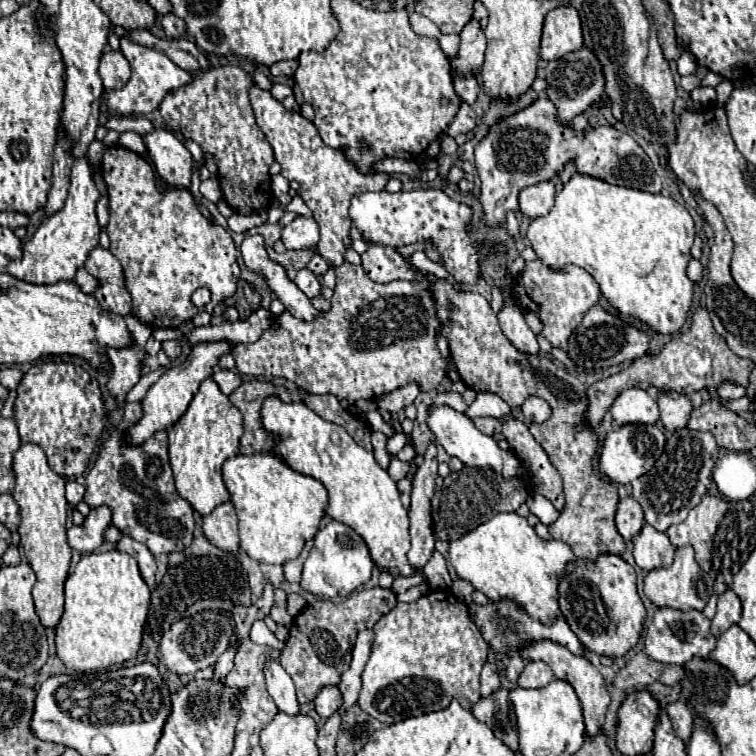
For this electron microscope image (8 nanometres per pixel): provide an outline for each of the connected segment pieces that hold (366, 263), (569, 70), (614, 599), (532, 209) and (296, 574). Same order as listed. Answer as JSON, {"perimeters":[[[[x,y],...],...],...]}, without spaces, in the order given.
{"perimeters":[[[[368,241],[368,249],[360,255],[360,259],[366,275],[376,283],[390,283],[396,279],[416,281],[418,277],[418,271],[406,263],[404,255],[388,245]]],[[[580,47],[578,51],[572,51],[560,59],[548,61],[546,65],[546,95],[548,99],[554,103],[556,107],[556,119],[560,125],[572,125],[572,119],[580,113],[586,113],[592,105],[600,103],[606,93],[604,93],[604,73],[602,73],[602,63],[598,61],[598,57],[594,55],[592,49],[588,47]]],[[[600,553],[596,561],[570,561],[558,581],[558,605],[580,643],[588,651],[608,657],[622,657],[630,651],[638,643],[646,619],[644,603],[636,591],[636,573],[614,553]]],[[[558,177],[524,187],[520,191],[520,211],[528,217],[540,217],[548,213],[548,209],[554,205],[556,181]]],[[[312,539],[304,545],[304,549],[302,549],[302,553],[296,557],[296,559],[292,559],[292,561],[288,561],[288,563],[284,563],[284,577],[290,581],[290,583],[298,583],[300,581],[300,573],[302,573],[302,565],[304,565],[304,561],[306,561],[306,557],[308,557],[308,553],[310,553],[310,549],[312,549]]]]}

